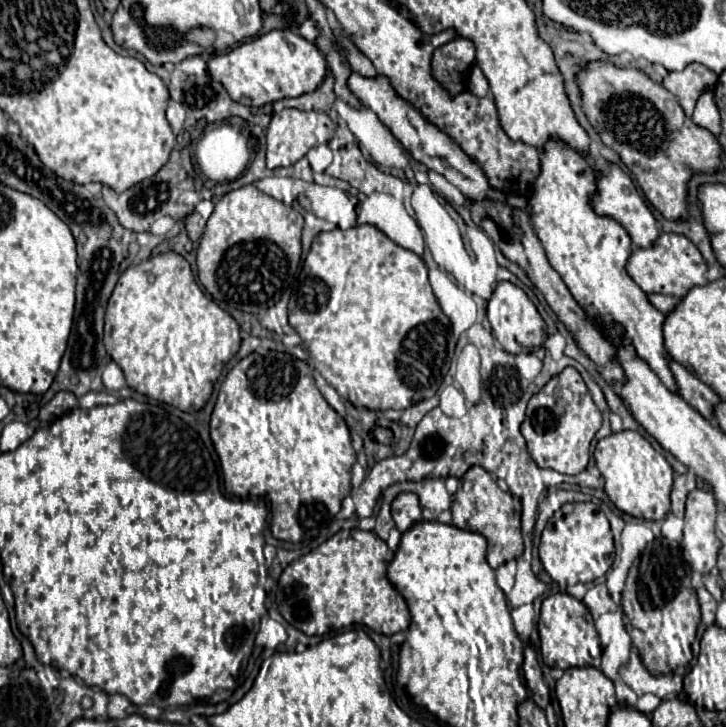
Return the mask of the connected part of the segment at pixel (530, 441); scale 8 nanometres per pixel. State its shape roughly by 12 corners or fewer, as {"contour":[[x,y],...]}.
{"contour":[[567,366],[529,400],[521,434],[539,468],[579,474],[599,428]]}

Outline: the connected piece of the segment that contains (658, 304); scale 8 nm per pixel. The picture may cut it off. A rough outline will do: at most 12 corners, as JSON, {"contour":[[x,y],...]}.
{"contour":[[649,296],[651,304],[663,314],[673,312],[679,304],[675,296]]}

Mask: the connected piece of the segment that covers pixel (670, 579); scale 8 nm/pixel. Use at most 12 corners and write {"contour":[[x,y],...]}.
{"contour":[[653,542],[623,622],[653,676],[687,666],[701,622],[681,546]]}

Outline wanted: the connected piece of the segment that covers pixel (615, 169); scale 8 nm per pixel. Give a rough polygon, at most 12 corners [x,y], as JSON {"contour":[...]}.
{"contour":[[615,164],[597,178],[593,208],[615,218],[639,248],[661,230],[631,178]]}

